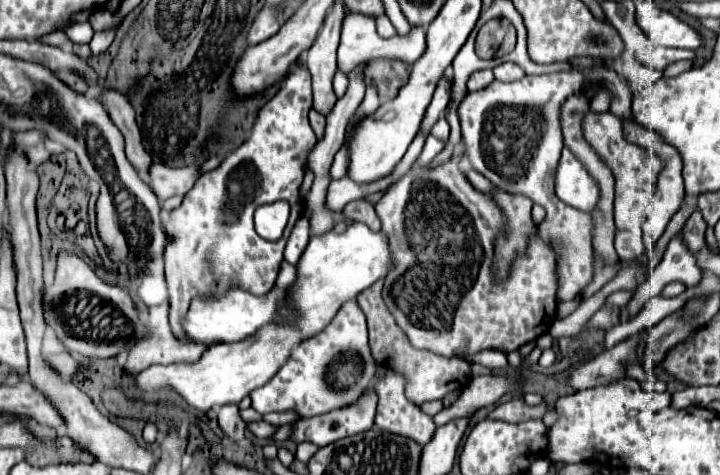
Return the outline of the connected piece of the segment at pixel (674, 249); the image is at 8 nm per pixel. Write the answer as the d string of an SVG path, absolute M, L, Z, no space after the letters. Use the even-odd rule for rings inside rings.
M675 236L665 254L663 260L659 262L659 266L651 272L651 276L633 292L629 304L625 306L625 314L621 314L623 320L631 320L635 318L641 308L645 306L645 302L653 296L659 296L661 290L673 282L679 280L683 282L687 288L689 286L697 286L701 280L701 270L695 264L695 256L683 246L683 242L679 242L679 236Z

